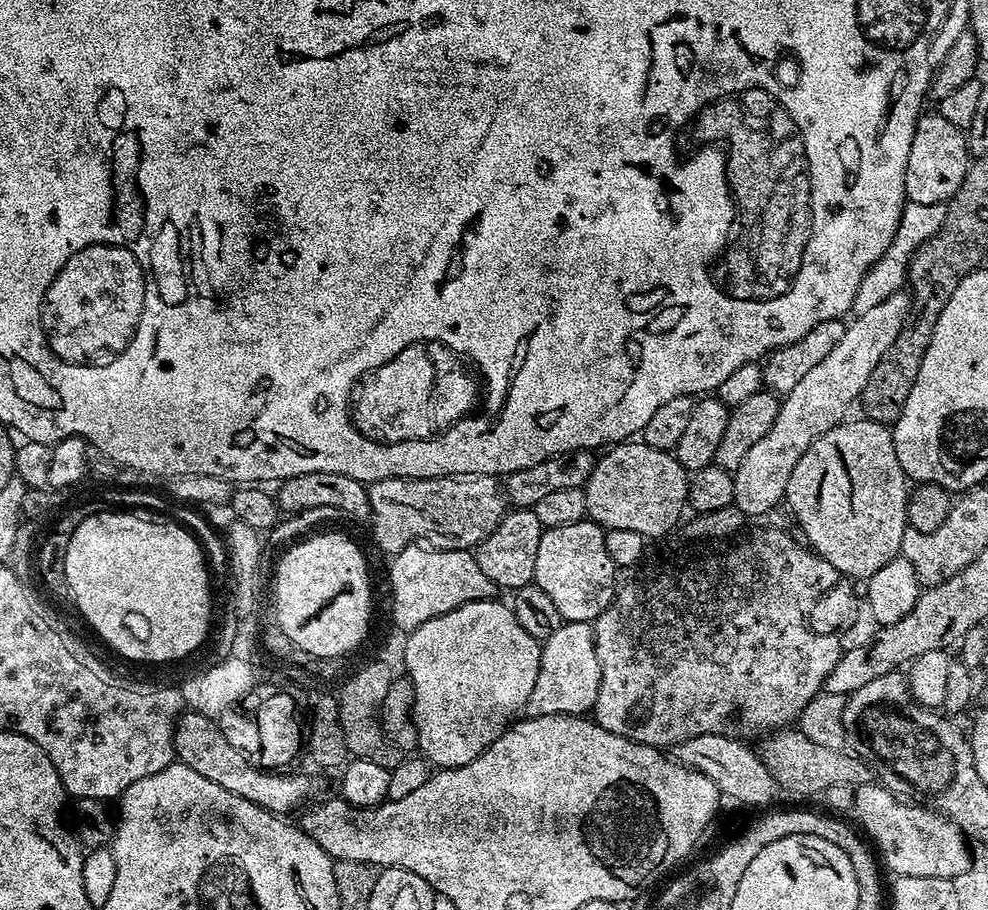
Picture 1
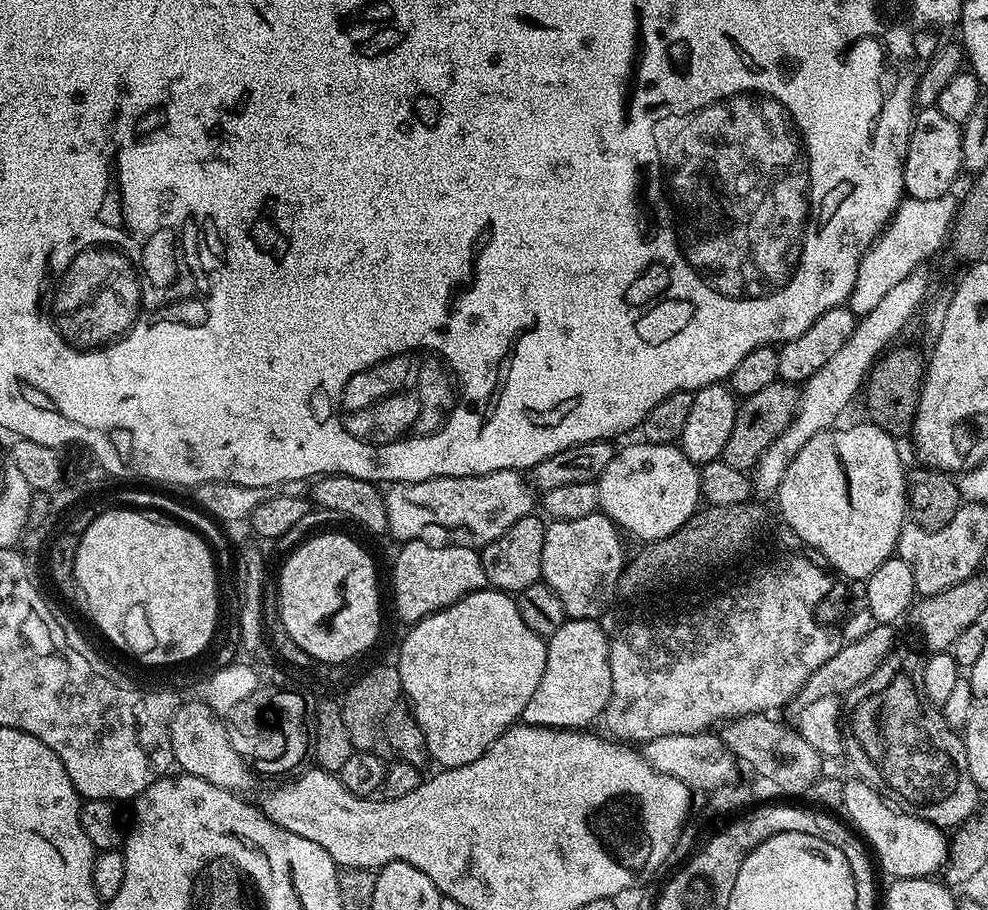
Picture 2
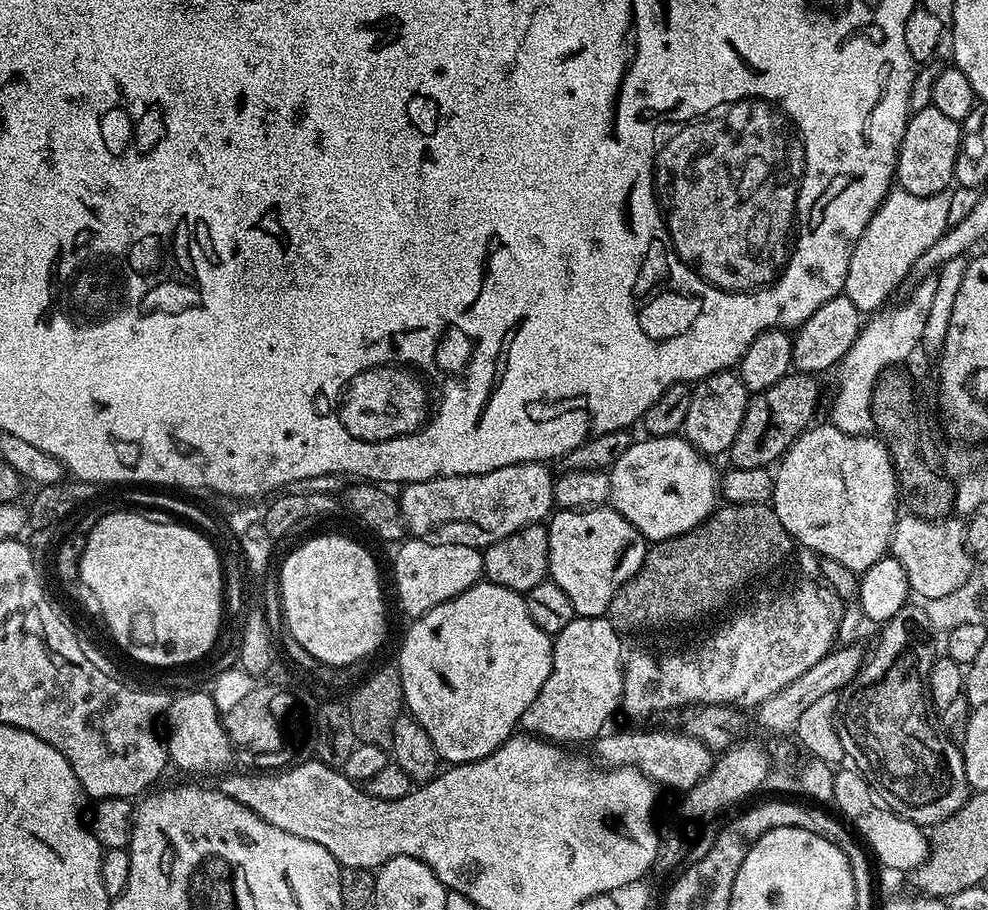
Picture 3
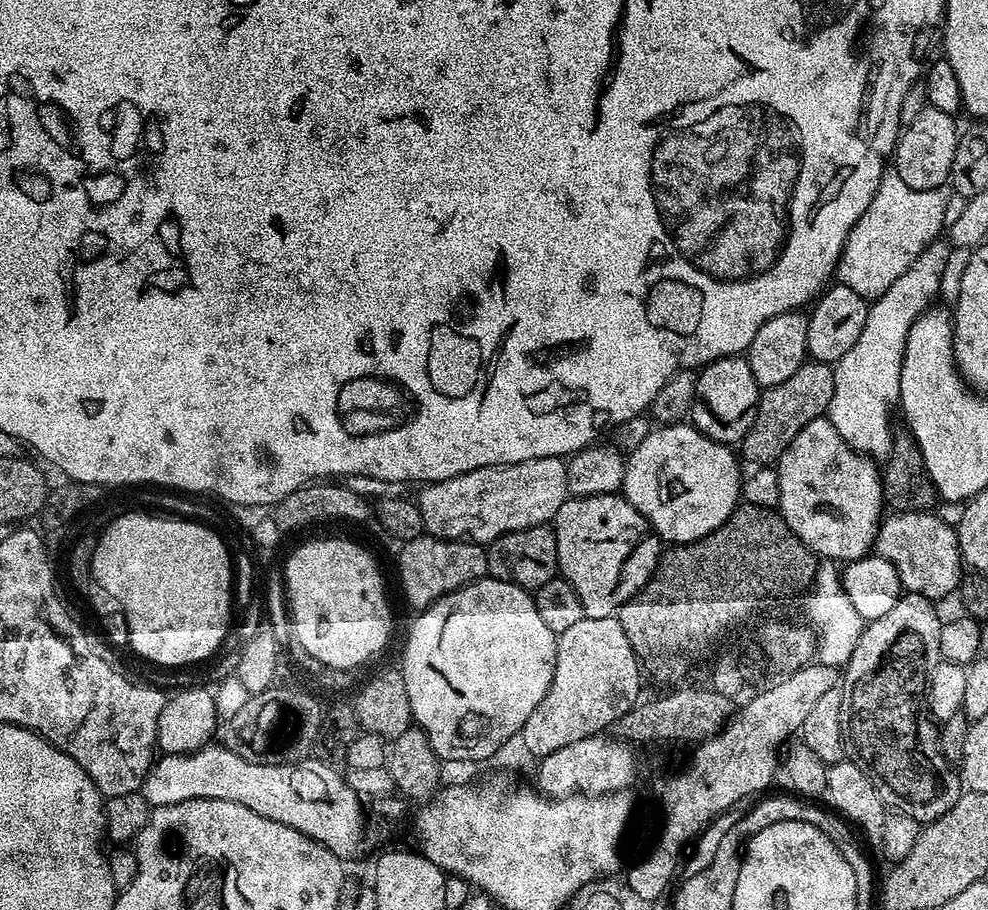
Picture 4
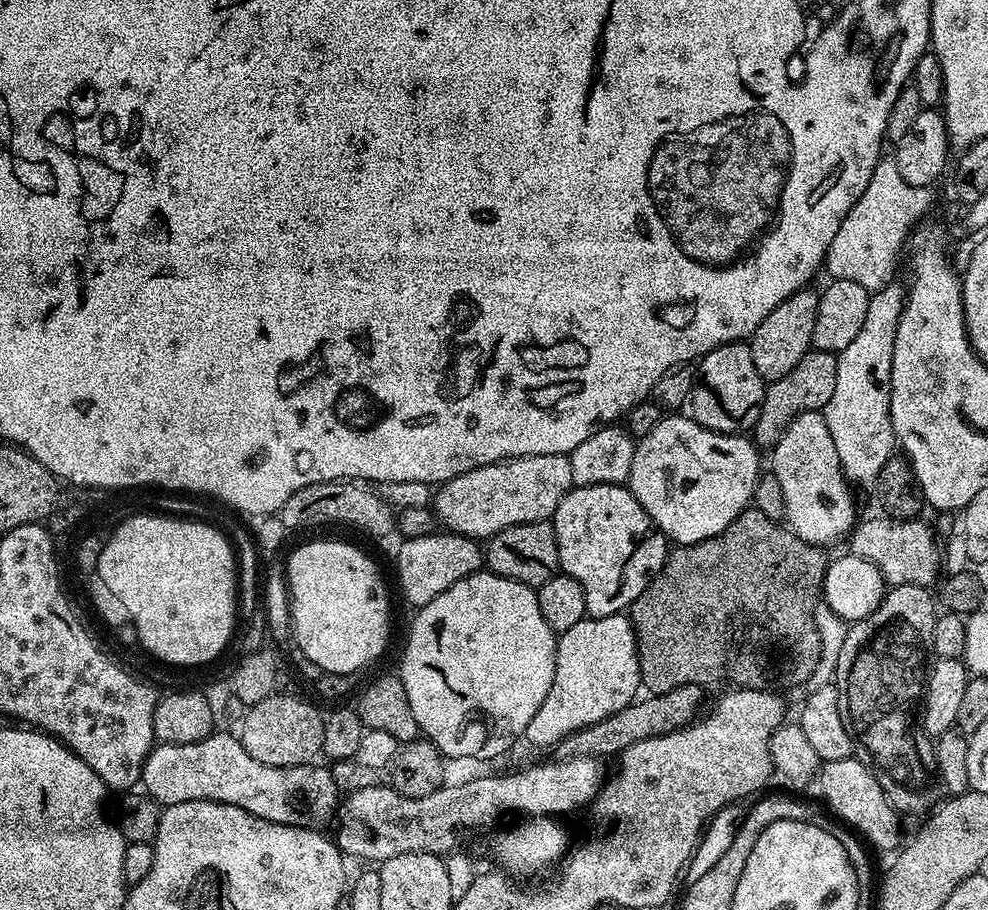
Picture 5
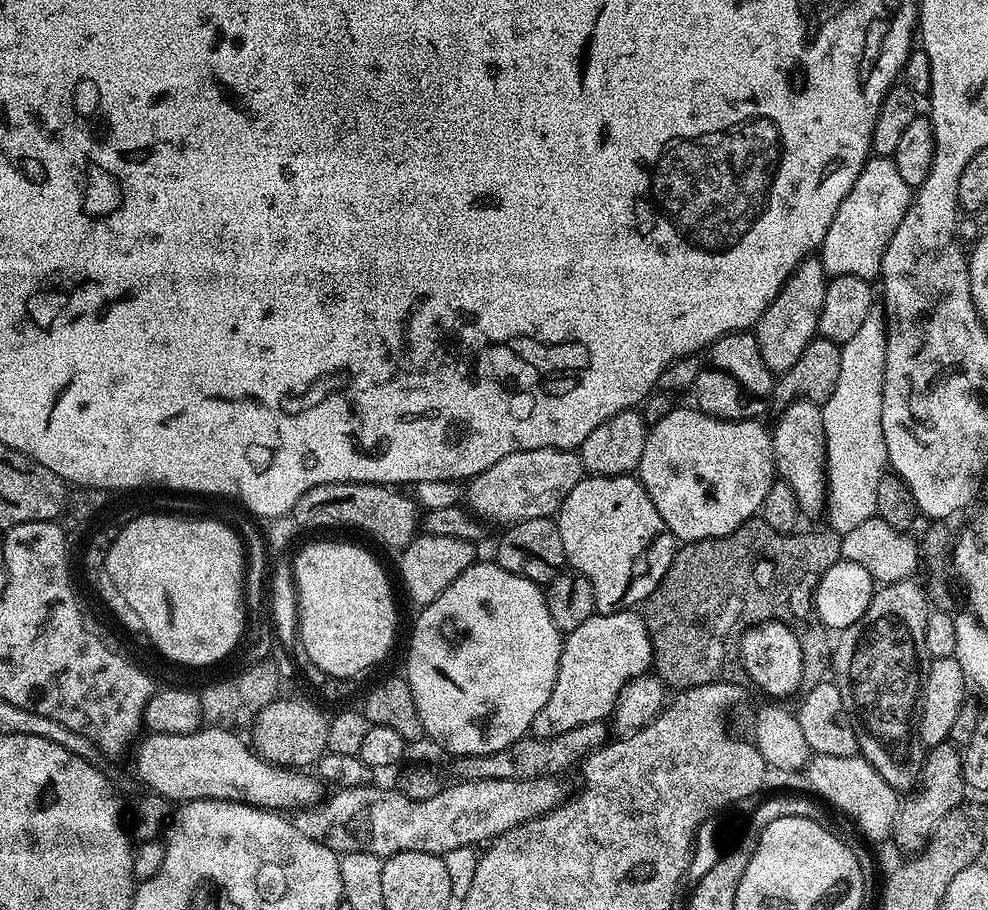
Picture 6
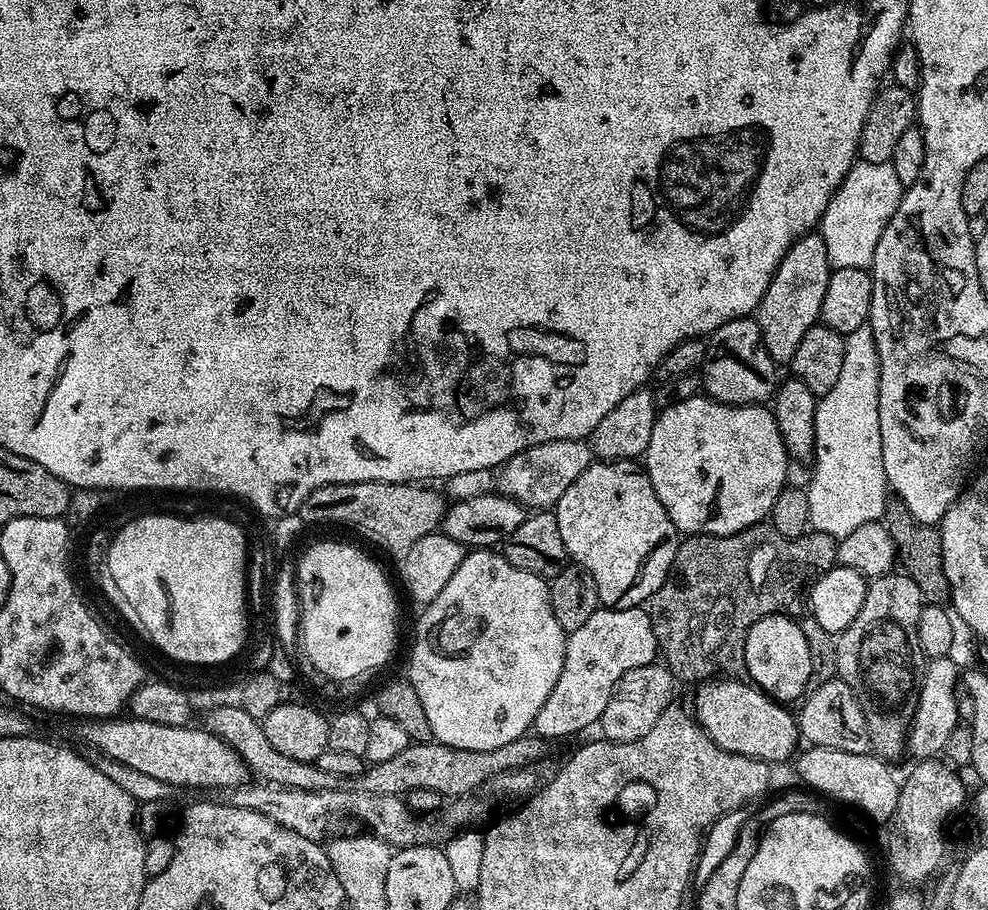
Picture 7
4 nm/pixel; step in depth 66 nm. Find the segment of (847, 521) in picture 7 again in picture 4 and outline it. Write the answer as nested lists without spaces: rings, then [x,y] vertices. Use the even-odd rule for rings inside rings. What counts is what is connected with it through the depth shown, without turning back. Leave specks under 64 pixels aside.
[[[947,239],[933,240],[884,294],[869,303],[862,334],[858,334],[854,346],[850,346],[850,350],[846,350],[834,365],[834,398],[830,398],[826,415],[834,430],[838,430],[840,437],[856,452],[884,458],[892,448],[894,428],[888,425],[888,411],[900,399],[906,338],[910,334],[910,326],[914,326],[916,319],[939,294],[940,283],[952,255],[954,249]]]

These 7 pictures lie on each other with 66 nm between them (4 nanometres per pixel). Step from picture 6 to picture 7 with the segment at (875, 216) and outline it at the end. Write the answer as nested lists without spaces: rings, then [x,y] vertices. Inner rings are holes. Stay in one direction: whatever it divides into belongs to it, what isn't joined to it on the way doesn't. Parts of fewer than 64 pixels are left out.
[[[859,159],[852,165],[838,191],[827,204],[820,223],[828,265],[833,271],[871,267],[878,238],[901,204],[903,189],[891,161],[872,163]]]

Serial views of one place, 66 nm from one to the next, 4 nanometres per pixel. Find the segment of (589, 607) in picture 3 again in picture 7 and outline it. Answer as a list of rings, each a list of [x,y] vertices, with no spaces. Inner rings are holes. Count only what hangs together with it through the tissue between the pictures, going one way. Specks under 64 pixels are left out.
[[[600,460],[582,470],[574,482],[570,482],[566,494],[554,505],[558,518],[558,531],[562,534],[562,546],[566,546],[569,561],[585,568],[598,586],[598,598],[606,608],[634,608],[652,599],[667,578],[670,566],[680,549],[682,534],[670,522],[666,506],[658,502],[654,486],[644,471],[643,463],[636,460]]]

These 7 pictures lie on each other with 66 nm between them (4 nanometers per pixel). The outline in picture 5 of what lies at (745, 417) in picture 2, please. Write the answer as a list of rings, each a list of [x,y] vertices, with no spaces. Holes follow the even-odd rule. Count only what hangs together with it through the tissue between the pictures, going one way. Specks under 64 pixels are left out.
[[[809,350],[786,374],[786,378],[778,378],[771,381],[764,389],[764,401],[758,414],[758,422],[751,428],[750,436],[761,449],[771,450],[782,438],[786,426],[798,418],[798,414],[803,412],[819,412],[830,402],[834,394],[834,386],[838,379],[837,353],[822,352],[819,350]]]

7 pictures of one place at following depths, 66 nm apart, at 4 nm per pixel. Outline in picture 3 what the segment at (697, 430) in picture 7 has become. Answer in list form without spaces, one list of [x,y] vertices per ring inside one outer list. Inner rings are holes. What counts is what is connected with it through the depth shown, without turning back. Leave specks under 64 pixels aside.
[[[683,435],[648,436],[643,439],[633,442],[630,450],[626,450],[626,454],[622,454],[622,458],[612,464],[608,472],[608,498],[611,507],[633,524],[644,535],[645,540],[672,540],[675,536],[686,534],[691,528],[697,528],[703,520],[717,511],[718,471],[716,472],[715,466],[712,465],[715,463],[689,440],[684,439]]]

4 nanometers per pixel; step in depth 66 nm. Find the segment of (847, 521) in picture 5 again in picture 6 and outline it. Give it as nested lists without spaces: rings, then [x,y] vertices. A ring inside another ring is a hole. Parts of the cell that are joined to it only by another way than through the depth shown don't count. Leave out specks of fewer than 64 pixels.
[[[793,400],[783,409],[784,412],[771,429],[772,449],[776,459],[776,475],[786,480],[798,498],[798,506],[805,517],[816,516],[825,511],[828,495],[828,473],[824,470],[826,462],[826,438],[822,426],[821,405],[810,400]]]

